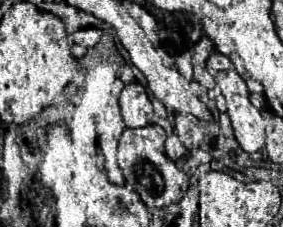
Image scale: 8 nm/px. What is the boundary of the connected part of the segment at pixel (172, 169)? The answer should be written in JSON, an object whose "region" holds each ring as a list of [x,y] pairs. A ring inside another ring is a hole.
{"region":[[[149,124],[131,130],[129,138],[123,140],[117,150],[117,166],[123,174],[125,186],[139,194],[141,202],[147,208],[163,208],[167,204],[175,204],[181,196],[181,184],[185,180],[185,172],[165,156],[163,142],[165,142],[163,128],[157,124]]]}

